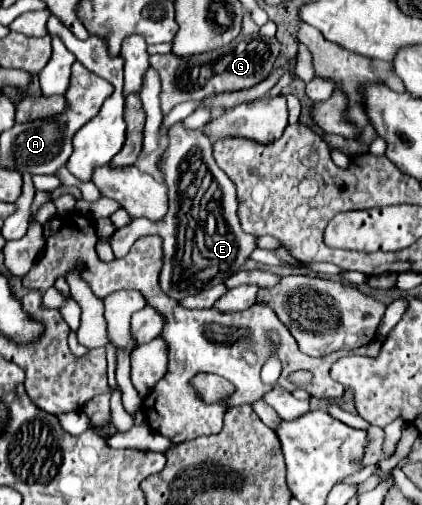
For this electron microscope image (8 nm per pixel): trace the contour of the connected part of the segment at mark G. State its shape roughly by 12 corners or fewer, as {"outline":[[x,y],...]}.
{"outline":[[238,35],[228,47],[180,59],[152,55],[162,115],[258,85],[280,43]]}

